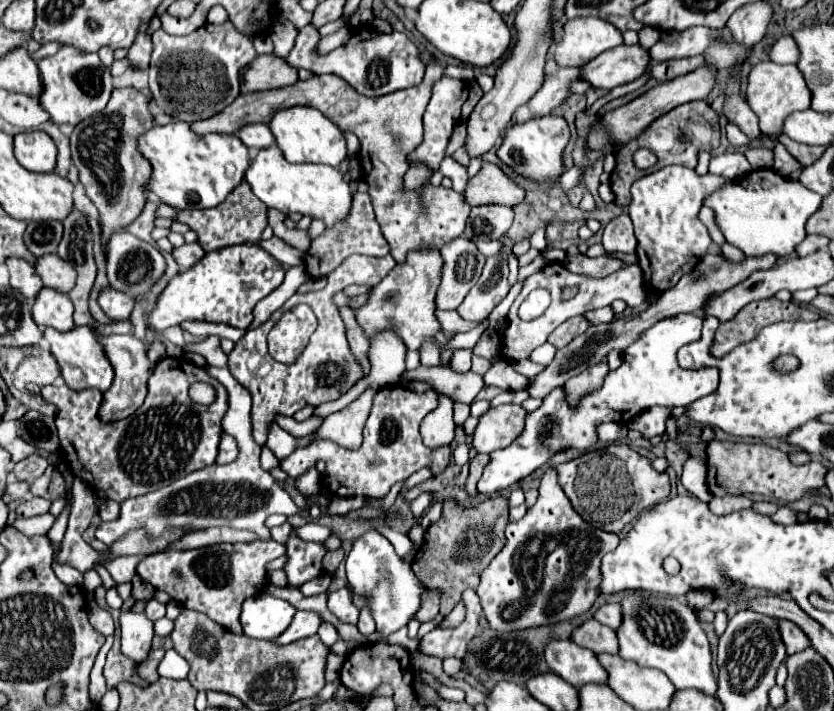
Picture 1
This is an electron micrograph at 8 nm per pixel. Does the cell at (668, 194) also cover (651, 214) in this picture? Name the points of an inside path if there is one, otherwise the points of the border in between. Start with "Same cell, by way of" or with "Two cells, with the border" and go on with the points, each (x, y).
Same cell, by way of (652, 210)

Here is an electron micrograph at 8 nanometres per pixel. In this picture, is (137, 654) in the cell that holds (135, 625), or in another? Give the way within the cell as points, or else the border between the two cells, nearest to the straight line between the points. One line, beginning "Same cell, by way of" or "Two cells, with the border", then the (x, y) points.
Same cell, by way of (129, 640)

